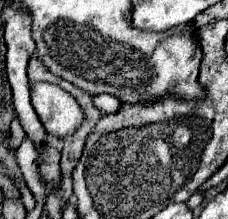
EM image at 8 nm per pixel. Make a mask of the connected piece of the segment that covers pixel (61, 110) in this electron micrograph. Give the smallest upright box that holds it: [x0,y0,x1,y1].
[30,82,84,138]

